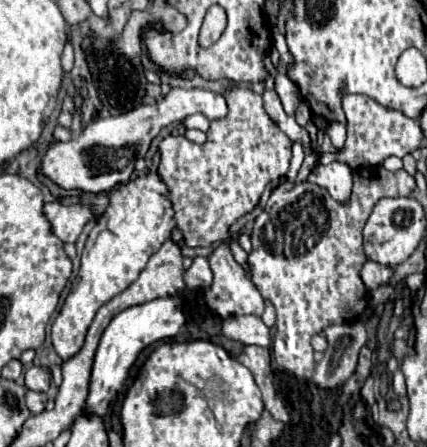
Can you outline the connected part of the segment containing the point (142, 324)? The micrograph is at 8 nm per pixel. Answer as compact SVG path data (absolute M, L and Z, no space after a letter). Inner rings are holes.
M157 298L153 302L131 306L123 312L119 312L105 328L99 348L95 352L91 382L89 382L89 396L87 396L83 414L105 416L109 404L113 402L117 392L123 388L129 368L137 360L139 352L157 340L177 336L181 326L185 324L185 320L187 320L187 304L183 298Z

